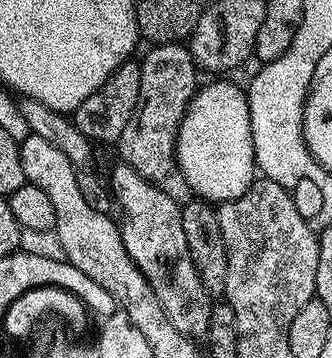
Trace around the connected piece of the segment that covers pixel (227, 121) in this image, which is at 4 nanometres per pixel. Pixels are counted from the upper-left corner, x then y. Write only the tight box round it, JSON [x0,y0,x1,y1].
[175,78,257,206]

